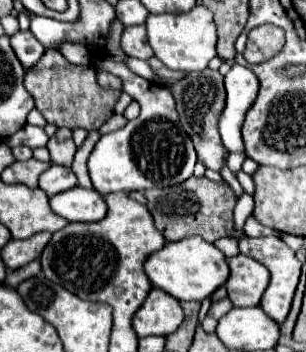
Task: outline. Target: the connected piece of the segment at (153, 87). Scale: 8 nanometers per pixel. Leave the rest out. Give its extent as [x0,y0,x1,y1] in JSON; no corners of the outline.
[87,59,197,195]

